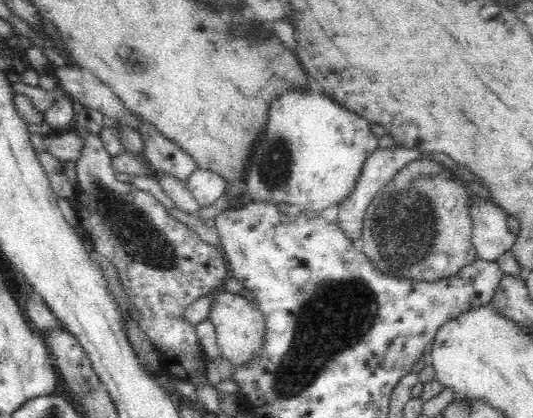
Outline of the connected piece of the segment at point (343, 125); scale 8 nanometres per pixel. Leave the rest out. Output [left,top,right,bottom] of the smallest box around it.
[242,89,379,215]

